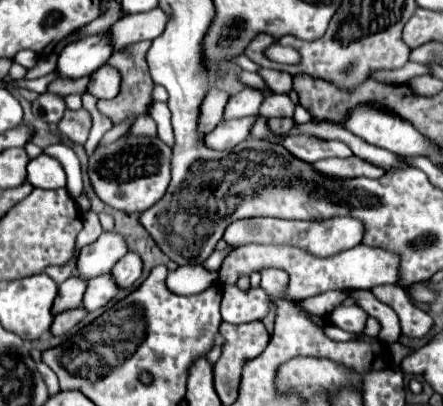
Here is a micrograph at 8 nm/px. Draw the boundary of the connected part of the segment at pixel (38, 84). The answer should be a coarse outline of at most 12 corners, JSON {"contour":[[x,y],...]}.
{"contour":[[56,73],[34,81],[22,79],[16,81],[16,87],[24,87],[36,93],[48,91]]}

